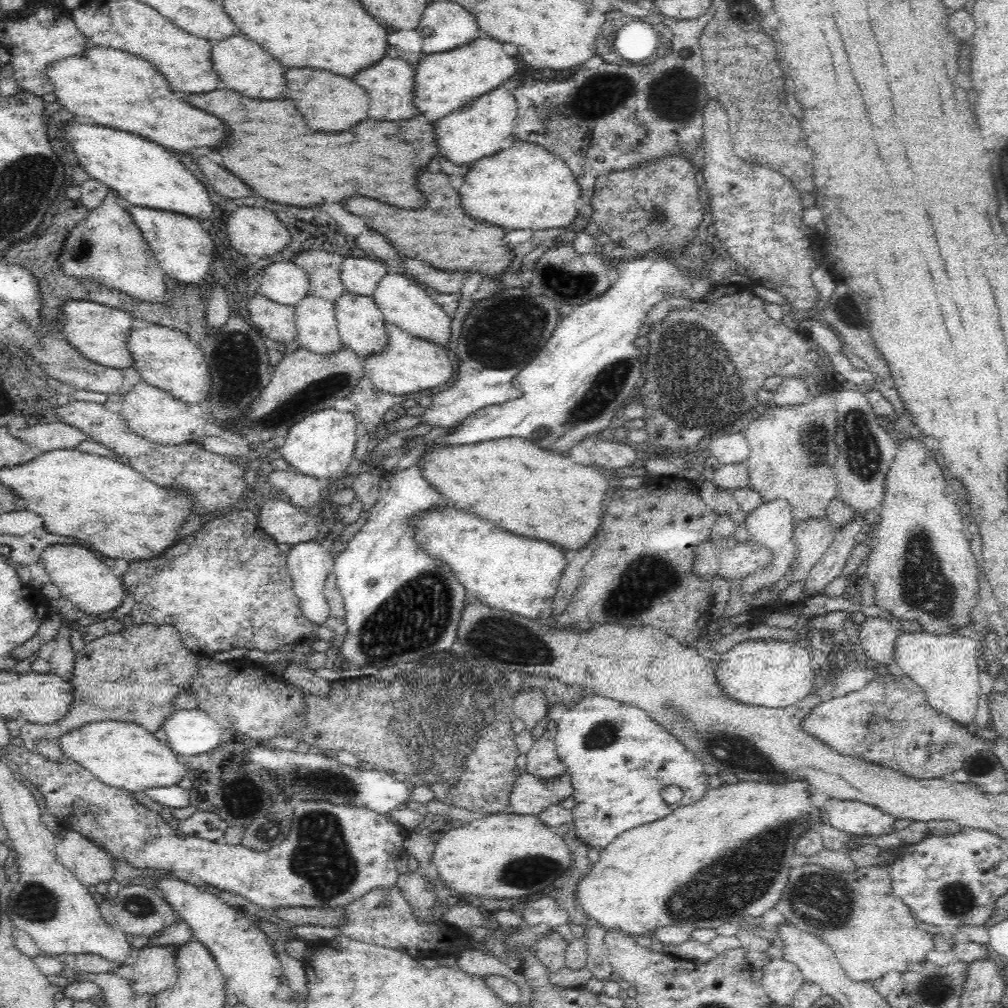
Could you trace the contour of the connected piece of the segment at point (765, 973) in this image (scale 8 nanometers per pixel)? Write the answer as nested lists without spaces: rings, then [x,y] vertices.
[[[776,954],[763,966],[760,981],[771,1005],[790,1007],[796,992],[805,983],[800,969]]]

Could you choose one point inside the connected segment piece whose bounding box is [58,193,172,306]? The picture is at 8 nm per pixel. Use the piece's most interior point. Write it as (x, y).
(107, 247)

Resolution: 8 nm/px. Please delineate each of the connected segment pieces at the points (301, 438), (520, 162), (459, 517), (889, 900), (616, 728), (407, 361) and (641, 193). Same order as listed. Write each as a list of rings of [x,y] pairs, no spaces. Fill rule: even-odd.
[[[333,407],[309,414],[290,427],[285,444],[279,448],[284,461],[294,466],[296,472],[325,482],[337,480],[345,474],[354,457],[356,436],[359,428],[351,411],[340,412]]]
[[[514,141],[512,146],[498,154],[482,158],[470,164],[468,174],[464,176],[462,188],[458,190],[460,204],[468,216],[474,220],[500,226],[500,228],[532,228],[532,230],[547,230],[568,227],[577,218],[575,202],[580,199],[581,189],[572,176],[570,168],[556,156],[548,154],[542,146],[536,143]]]
[[[447,505],[412,514],[406,525],[414,529],[412,539],[416,545],[434,560],[448,564],[460,584],[478,602],[524,618],[548,618],[552,614],[552,600],[570,554],[548,542],[520,538],[498,530],[490,522],[456,508]]]
[[[808,862],[801,867],[791,867],[786,888],[775,907],[788,923],[816,935],[816,938],[826,943],[834,951],[844,972],[854,982],[878,980],[890,970],[905,973],[910,964],[923,964],[927,952],[934,948],[934,940],[932,934],[918,929],[915,914],[895,897],[889,875],[891,866],[890,862],[877,863],[857,867],[852,872],[825,869]]]
[[[585,693],[580,701],[570,705],[564,705],[564,702],[552,705],[547,717],[556,721],[557,755],[566,765],[566,772],[572,775],[573,797],[579,804],[571,810],[573,825],[576,834],[589,848],[600,851],[626,830],[667,817],[680,805],[698,802],[710,788],[706,782],[704,761],[636,706]],[[671,785],[680,787],[683,792],[682,799],[676,804],[668,804],[660,797],[660,792]]]
[[[385,322],[384,328],[388,337],[384,350],[361,358],[364,374],[378,390],[393,395],[405,395],[434,388],[448,380],[452,373],[452,364],[450,358],[446,356],[444,346],[427,338],[412,336],[409,332],[388,322]]]
[[[684,153],[642,162],[627,170],[610,171],[595,179],[591,221],[594,222],[614,244],[628,248],[630,254],[646,254],[648,250],[676,250],[680,252],[692,240],[692,229],[702,222],[703,209],[699,200],[699,184],[695,171],[697,163],[689,160]]]

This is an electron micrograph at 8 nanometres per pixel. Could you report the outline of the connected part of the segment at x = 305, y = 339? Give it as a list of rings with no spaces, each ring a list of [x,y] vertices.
[[[308,294],[294,308],[295,338],[301,346],[314,354],[332,354],[340,348],[342,342],[332,302]]]

